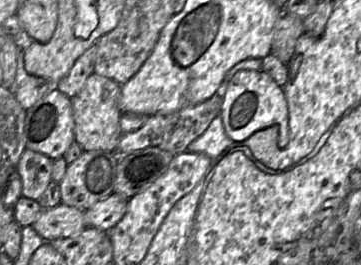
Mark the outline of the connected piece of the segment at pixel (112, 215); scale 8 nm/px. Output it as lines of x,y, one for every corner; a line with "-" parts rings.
111,193
84,211
86,227
109,232
124,216
128,200
120,194

